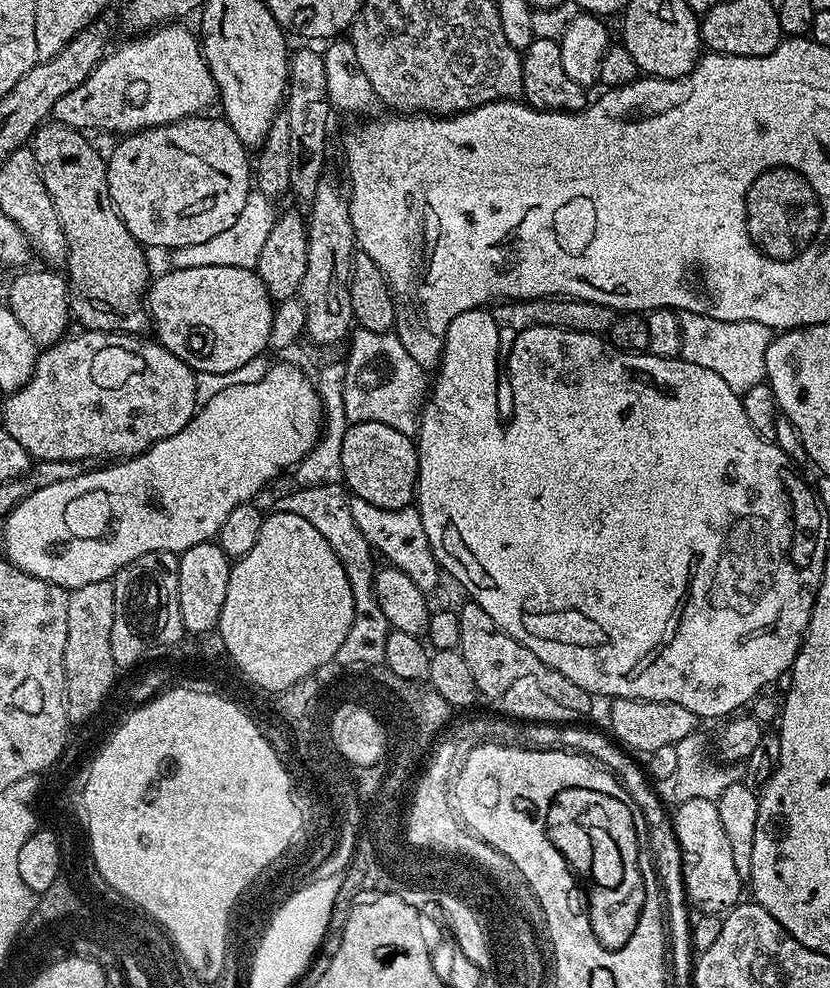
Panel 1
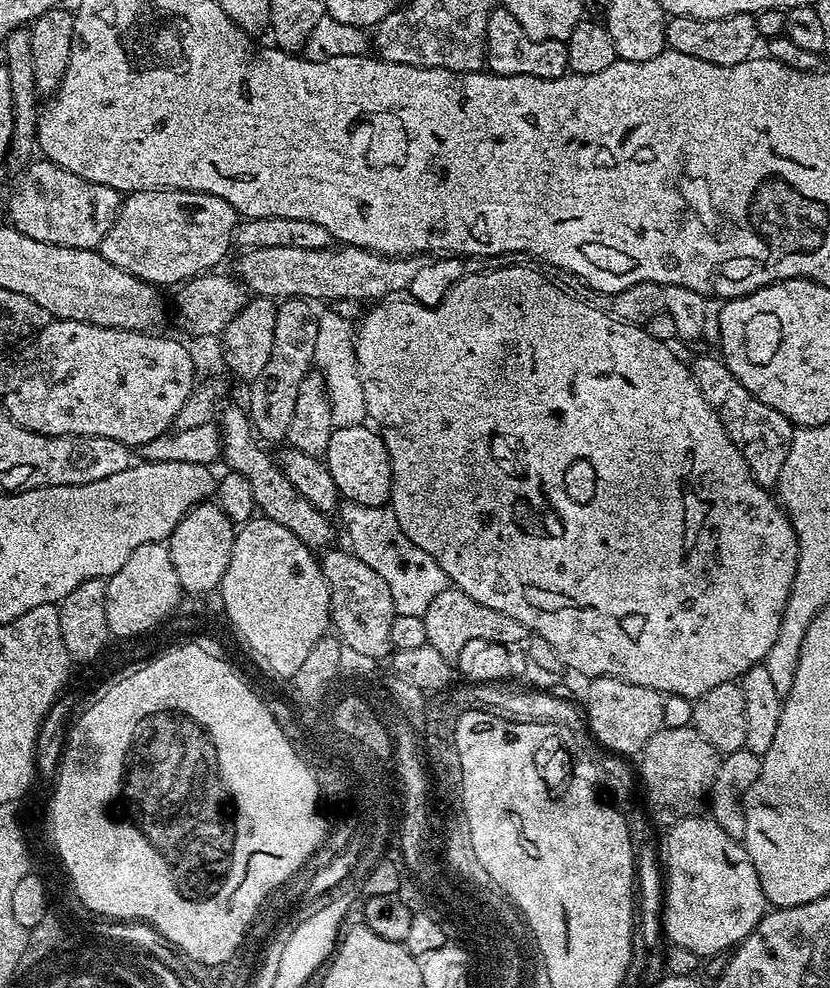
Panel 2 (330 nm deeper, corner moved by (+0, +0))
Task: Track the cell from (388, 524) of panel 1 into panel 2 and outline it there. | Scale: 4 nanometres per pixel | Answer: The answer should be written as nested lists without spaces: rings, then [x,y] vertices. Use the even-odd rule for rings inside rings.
[[[345,503],[339,509],[338,516],[344,519],[344,528],[348,531],[349,542],[352,543],[349,544],[350,551],[362,558],[362,562],[366,562],[366,566],[370,566],[370,570],[378,573],[385,580],[386,586],[390,586],[397,616],[414,614],[424,617],[430,602],[434,602],[434,598],[438,598],[438,594],[442,594],[442,590],[450,586],[446,570],[442,570],[442,566],[438,566],[438,562],[434,562],[434,558],[430,558],[426,550],[414,546],[414,542],[406,538],[391,507]]]

